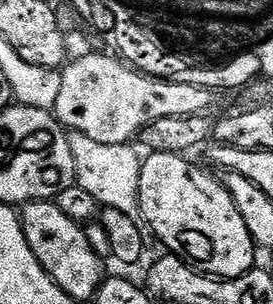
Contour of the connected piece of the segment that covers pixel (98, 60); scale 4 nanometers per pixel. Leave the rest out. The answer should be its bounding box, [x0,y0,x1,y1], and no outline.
[53,55,215,145]

